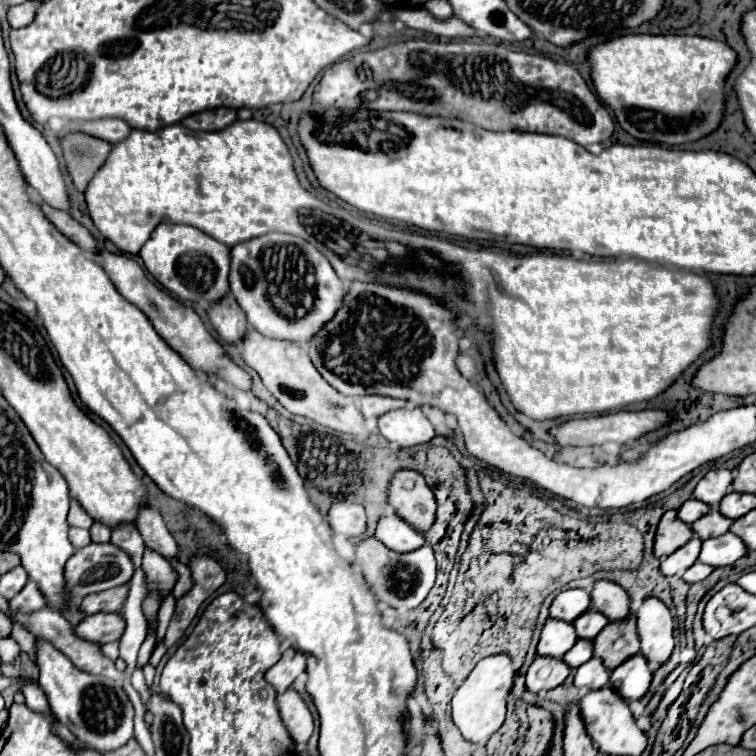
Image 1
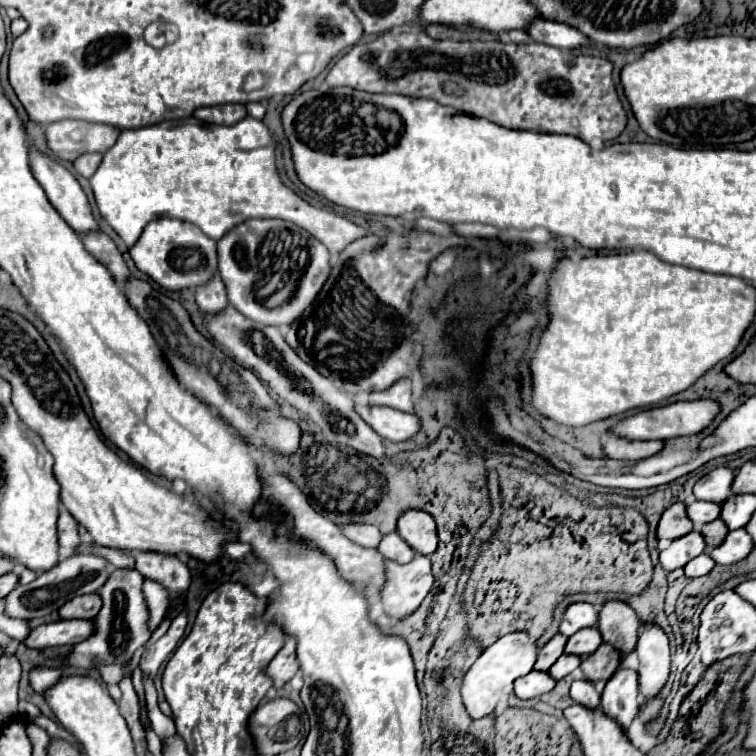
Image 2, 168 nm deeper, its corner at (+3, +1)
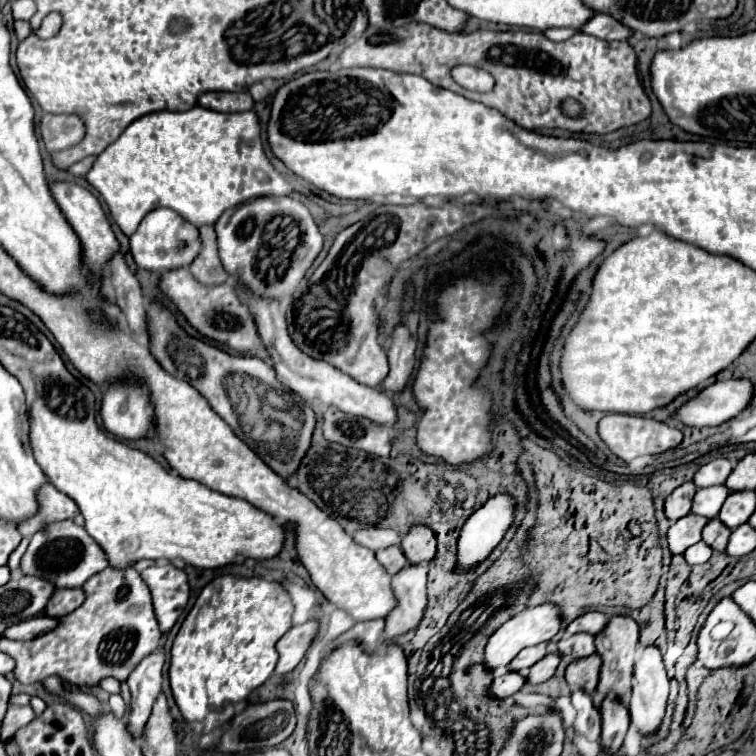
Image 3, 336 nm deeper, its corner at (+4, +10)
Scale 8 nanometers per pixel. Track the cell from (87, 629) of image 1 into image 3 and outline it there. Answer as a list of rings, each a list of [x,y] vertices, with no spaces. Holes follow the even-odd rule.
[[[34,616],[34,618],[18,622],[18,626],[6,628],[4,634],[2,634],[2,638],[10,638],[10,640],[34,640],[34,638],[46,634],[56,624],[58,624],[58,620],[54,620],[54,618]]]

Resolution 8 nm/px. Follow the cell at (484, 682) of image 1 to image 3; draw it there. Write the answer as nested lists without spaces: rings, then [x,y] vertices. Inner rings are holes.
[[[540,604],[540,606],[532,606],[532,608],[526,608],[524,612],[516,614],[514,618],[510,618],[506,624],[502,624],[488,640],[486,644],[486,668],[488,670],[494,670],[494,668],[506,668],[510,664],[510,660],[522,650],[522,648],[528,648],[528,646],[536,646],[540,642],[548,642],[550,638],[554,638],[560,630],[560,624],[562,624],[562,614],[560,614],[560,608],[556,604]]]

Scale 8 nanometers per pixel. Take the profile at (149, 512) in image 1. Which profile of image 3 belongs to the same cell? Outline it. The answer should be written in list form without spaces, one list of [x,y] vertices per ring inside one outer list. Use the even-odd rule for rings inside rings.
[[[158,562],[156,566],[142,570],[140,576],[150,588],[160,630],[170,632],[190,598],[190,588],[184,570],[178,570],[166,562]]]

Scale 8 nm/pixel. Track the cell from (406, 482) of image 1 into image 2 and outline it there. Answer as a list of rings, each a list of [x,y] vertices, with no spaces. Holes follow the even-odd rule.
[[[407,509],[399,515],[397,533],[419,553],[429,555],[437,549],[437,527],[431,515],[417,509]]]

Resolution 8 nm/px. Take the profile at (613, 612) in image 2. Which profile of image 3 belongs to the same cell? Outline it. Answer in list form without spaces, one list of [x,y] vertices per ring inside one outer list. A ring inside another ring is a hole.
[[[628,616],[610,618],[610,622],[602,630],[602,634],[596,636],[596,652],[602,658],[600,680],[598,680],[598,686],[596,686],[596,694],[592,698],[596,708],[600,708],[600,704],[606,696],[618,698],[622,702],[628,698],[628,692],[632,690],[632,668],[634,668],[636,648],[638,648],[638,624]]]

